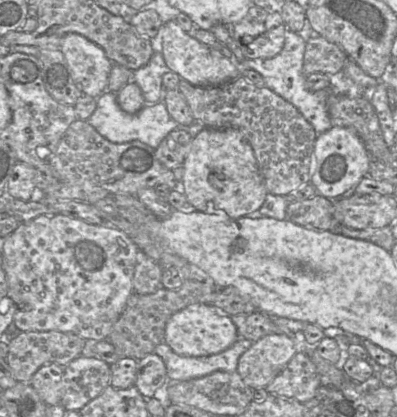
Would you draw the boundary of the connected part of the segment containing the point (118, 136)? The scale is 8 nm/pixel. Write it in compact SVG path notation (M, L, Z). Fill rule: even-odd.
M111 91L103 92L97 97L97 107L87 122L97 132L113 143L125 143L139 140L144 144L156 149L161 141L180 125L170 116L165 103L161 100L155 104L146 104L139 112L129 114L123 111L118 102L116 93Z

